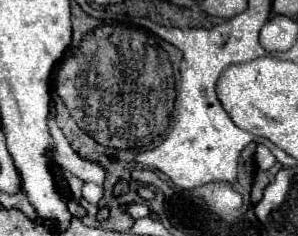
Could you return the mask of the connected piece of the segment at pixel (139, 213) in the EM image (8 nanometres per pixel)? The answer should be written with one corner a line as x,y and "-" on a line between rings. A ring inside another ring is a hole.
129,202
129,204
123,204
123,210
133,218
133,220
139,220
139,218
145,218
149,214
149,208
145,204
135,204
135,202

